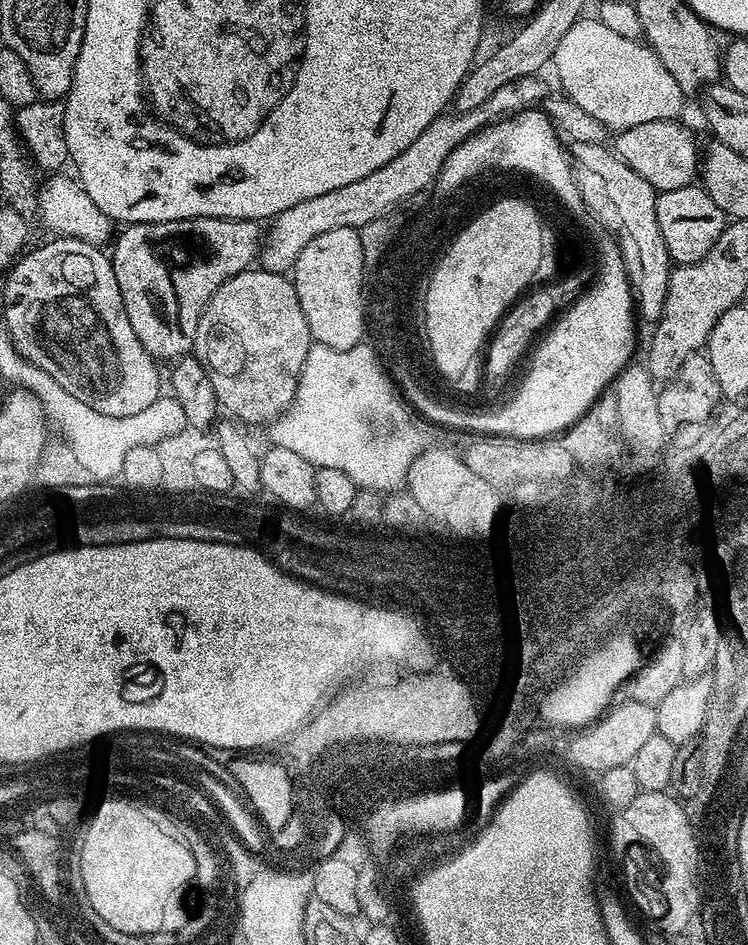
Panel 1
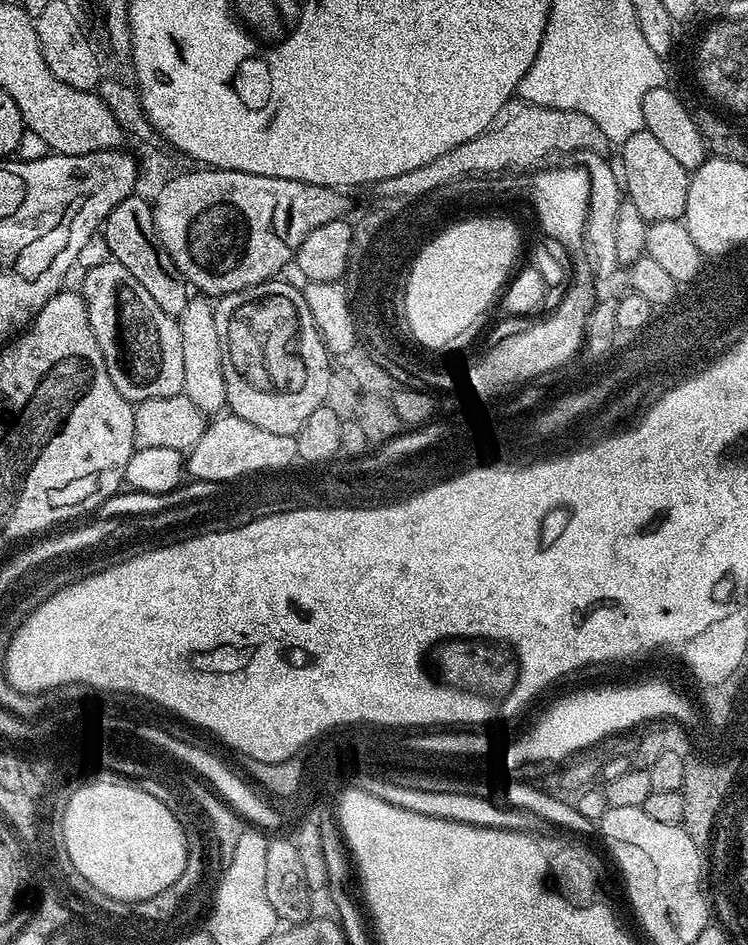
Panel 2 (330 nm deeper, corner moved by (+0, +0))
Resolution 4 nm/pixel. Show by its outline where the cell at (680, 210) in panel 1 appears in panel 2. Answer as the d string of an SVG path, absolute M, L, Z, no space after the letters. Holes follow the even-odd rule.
M643 130L625 140L622 145L624 151L624 172L622 168L622 180L626 185L626 196L638 206L642 218L651 222L653 220L680 220L686 210L686 194L688 193L689 169L682 166L672 155L662 147L662 142L654 138L654 134Z

